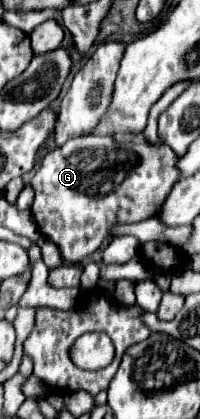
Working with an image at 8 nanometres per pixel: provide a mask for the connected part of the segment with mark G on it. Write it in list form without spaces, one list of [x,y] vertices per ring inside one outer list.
[[[91,134],[69,140],[65,146],[55,148],[43,156],[41,166],[31,178],[31,186],[35,192],[31,212],[39,232],[59,246],[65,264],[79,264],[89,254],[93,254],[101,246],[103,238],[109,236],[109,228],[113,224],[141,222],[157,216],[157,208],[165,204],[165,196],[169,196],[173,184],[181,178],[181,172],[177,172],[179,156],[167,144],[157,144],[145,140],[117,140],[113,136]]]

